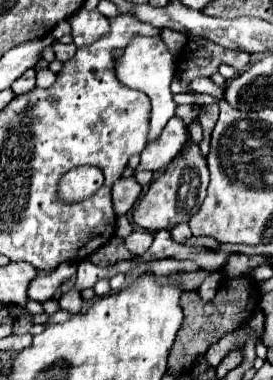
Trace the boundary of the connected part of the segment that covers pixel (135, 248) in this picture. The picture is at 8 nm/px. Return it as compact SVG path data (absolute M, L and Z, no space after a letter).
M135 230L125 238L127 250L135 256L143 256L149 250L151 242L153 242L153 234L149 234L147 230Z

